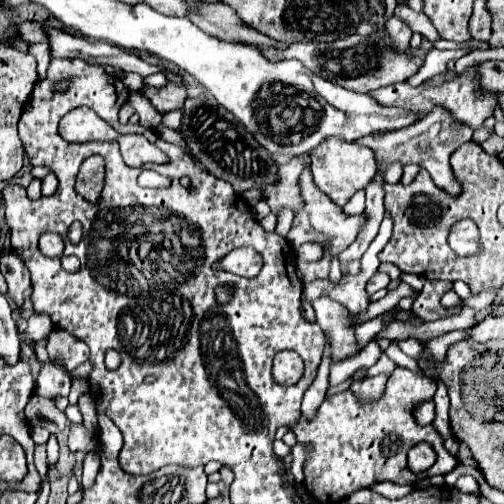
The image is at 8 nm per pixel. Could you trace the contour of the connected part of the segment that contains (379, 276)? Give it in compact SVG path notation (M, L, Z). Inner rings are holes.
M376 272L376 274L370 278L370 282L368 282L366 290L368 290L370 294L374 294L376 290L380 290L380 288L386 288L386 286L388 286L388 282L390 282L390 278L388 278L386 274L382 274L382 272Z

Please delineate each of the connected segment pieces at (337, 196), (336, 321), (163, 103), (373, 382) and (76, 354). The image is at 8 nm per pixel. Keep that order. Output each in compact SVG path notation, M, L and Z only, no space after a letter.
M330 138L324 140L314 152L312 152L312 176L314 176L314 184L326 192L338 206L344 206L352 194L360 188L364 188L376 172L376 164L374 164L374 152L366 146L358 146L352 142L344 142L338 138Z
M322 296L322 300L314 300L312 306L316 312L316 322L330 340L330 360L342 362L356 356L360 348L356 342L356 328L350 320L350 312L346 312L342 304L330 300L328 296Z
M168 82L166 88L142 88L142 90L150 98L154 108L162 114L182 108L188 98L186 88L182 84L174 84L174 82Z
M372 376L372 378L364 378L358 382L352 382L350 390L360 396L362 400L378 400L378 396L382 396L386 388L386 376Z
M52 330L46 344L48 356L60 360L70 372L88 360L88 348L82 340L66 334L64 330Z

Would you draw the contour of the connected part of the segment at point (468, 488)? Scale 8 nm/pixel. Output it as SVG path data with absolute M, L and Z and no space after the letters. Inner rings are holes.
M460 476L456 482L456 488L460 492L468 492L468 494L476 494L478 492L478 482L472 476Z

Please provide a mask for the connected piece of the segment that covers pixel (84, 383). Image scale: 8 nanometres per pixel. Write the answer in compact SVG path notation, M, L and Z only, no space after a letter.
M73 378L71 391L68 395L70 405L77 403L77 399L89 389L89 382L87 378Z

